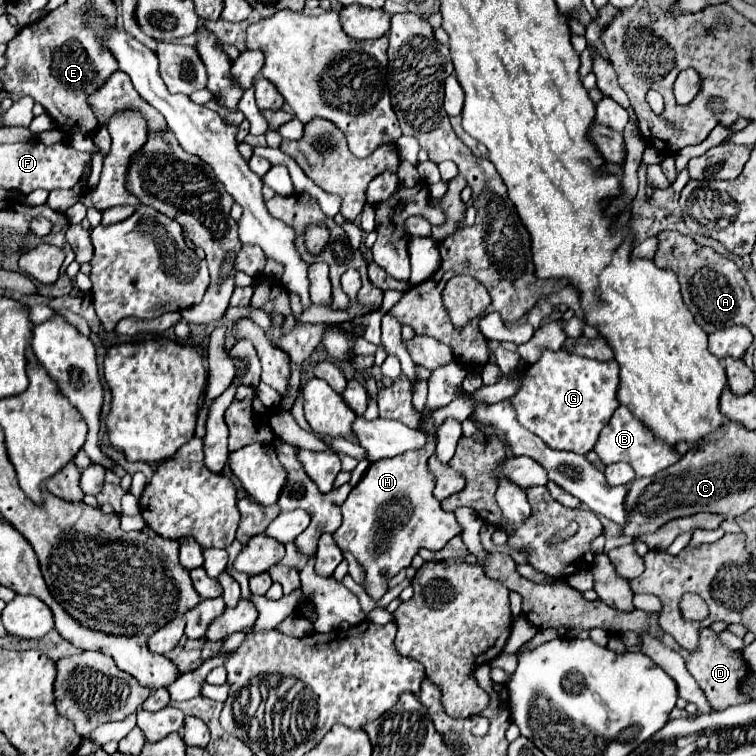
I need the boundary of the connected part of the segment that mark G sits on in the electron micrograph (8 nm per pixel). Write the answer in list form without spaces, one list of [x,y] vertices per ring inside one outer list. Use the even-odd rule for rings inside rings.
[[[542,351],[540,361],[526,367],[522,383],[510,403],[522,427],[538,435],[550,449],[588,453],[592,451],[602,427],[618,409],[618,363],[592,361],[566,351]]]

